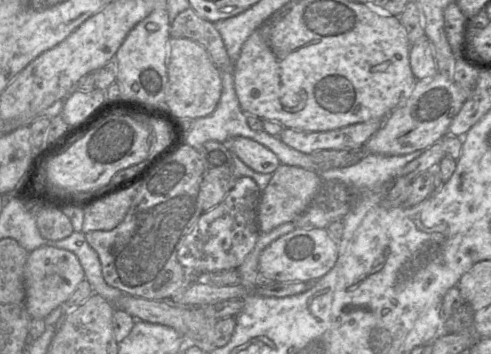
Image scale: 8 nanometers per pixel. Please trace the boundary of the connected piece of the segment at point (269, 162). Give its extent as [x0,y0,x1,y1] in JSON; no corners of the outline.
[224,136,281,174]

